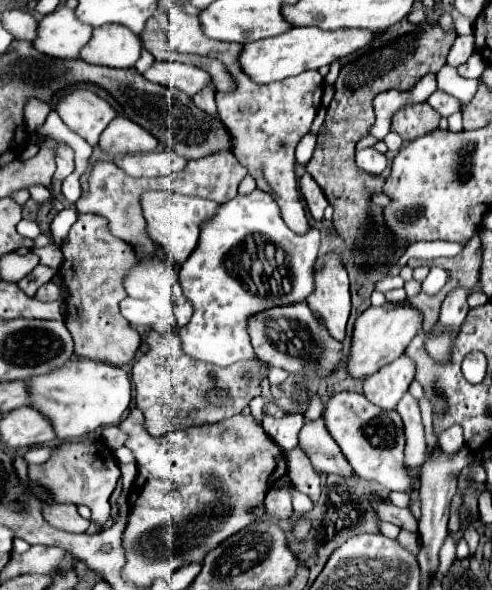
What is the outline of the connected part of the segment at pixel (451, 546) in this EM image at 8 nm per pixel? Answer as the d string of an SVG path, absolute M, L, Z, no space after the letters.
M448 537L444 547L440 549L440 571L446 573L450 569L450 565L454 563L454 559L456 559L456 543Z

